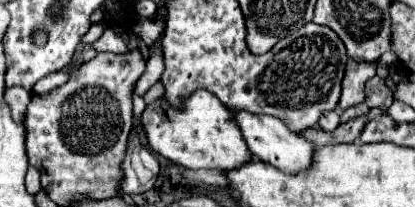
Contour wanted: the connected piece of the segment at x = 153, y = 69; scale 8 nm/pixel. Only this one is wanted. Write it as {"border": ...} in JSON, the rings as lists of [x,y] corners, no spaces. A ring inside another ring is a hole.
{"border":[[[157,41],[153,43],[153,47],[151,47],[149,51],[151,51],[151,59],[147,61],[147,69],[145,69],[145,73],[141,75],[141,79],[139,79],[137,85],[135,85],[135,91],[137,91],[139,97],[143,97],[143,95],[147,93],[147,89],[149,89],[151,85],[155,85],[155,83],[159,81],[161,73],[163,73],[163,55],[161,55],[161,51],[157,49]]]}

